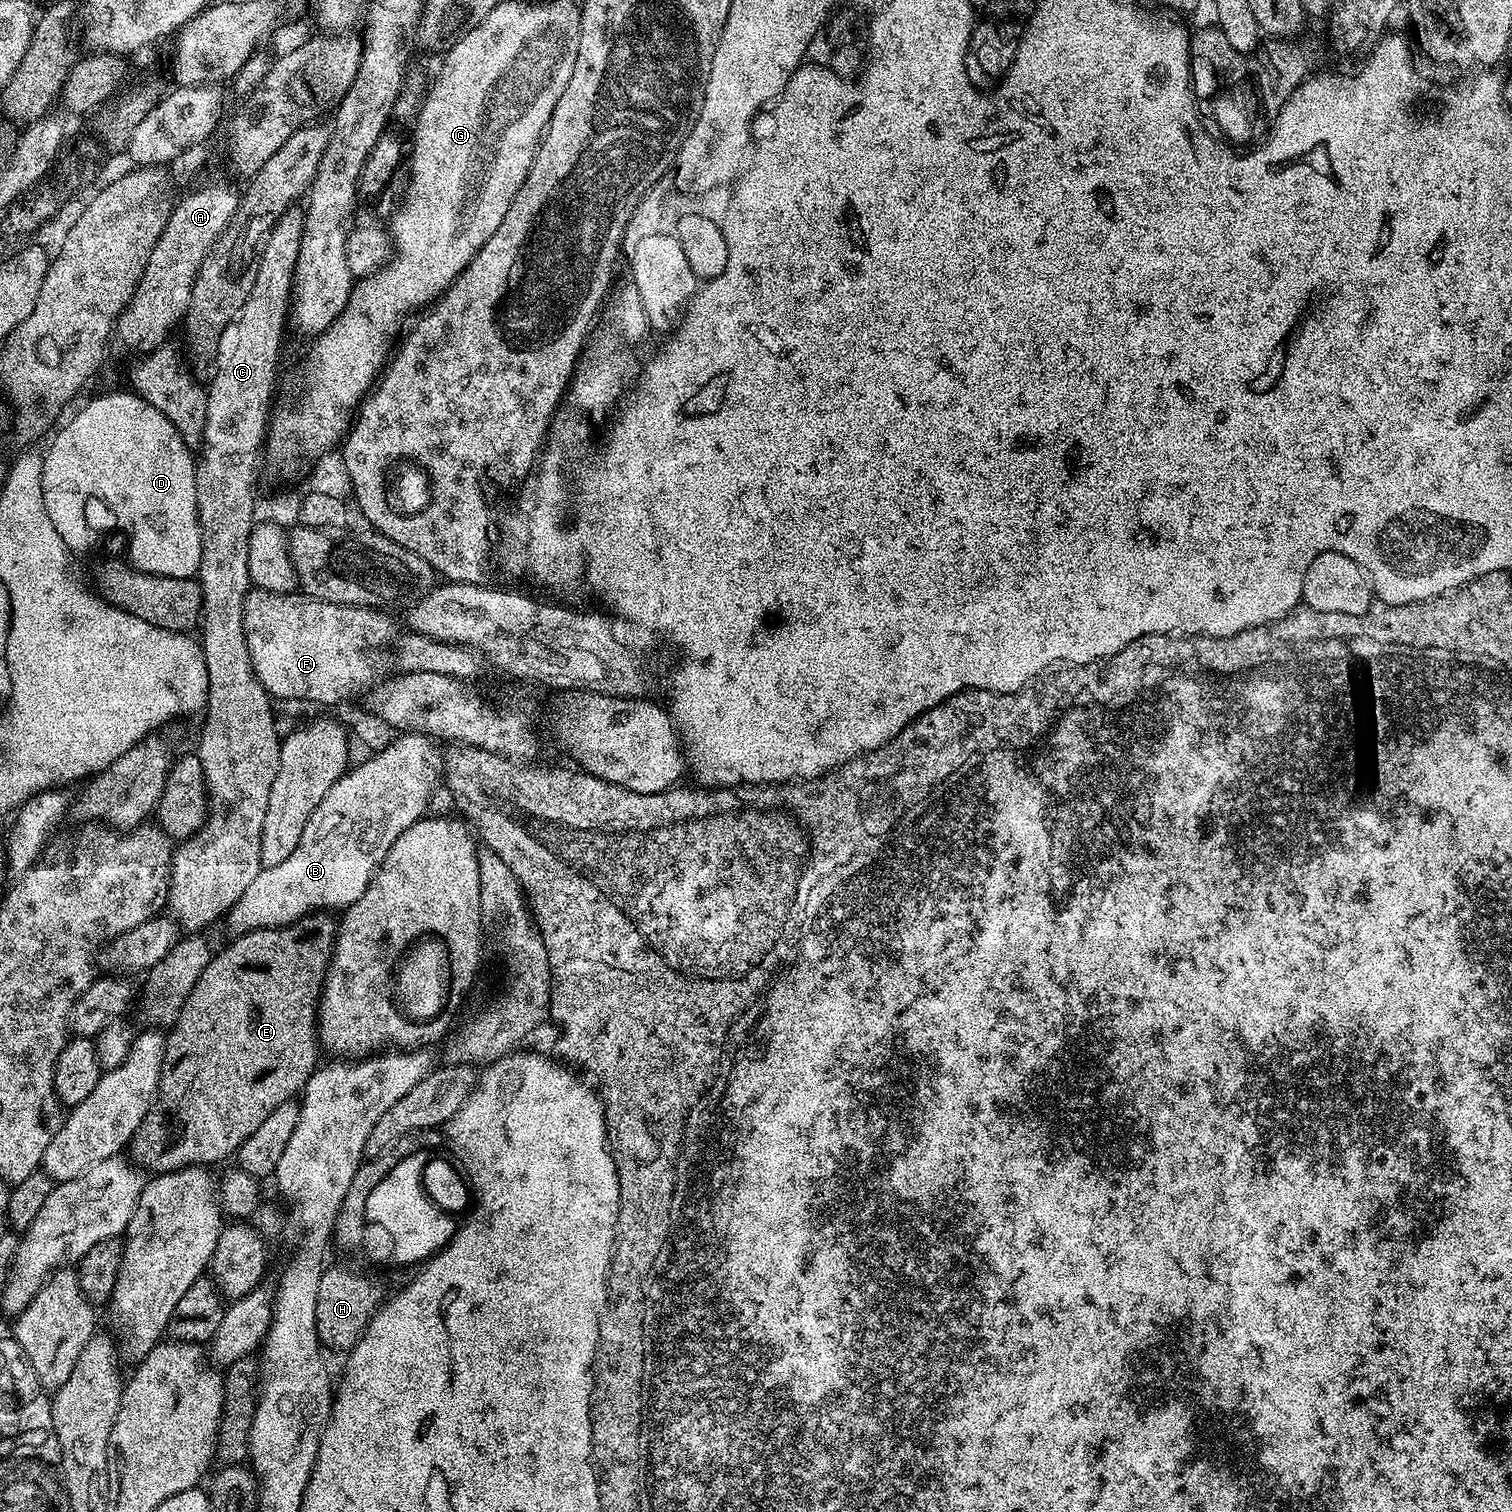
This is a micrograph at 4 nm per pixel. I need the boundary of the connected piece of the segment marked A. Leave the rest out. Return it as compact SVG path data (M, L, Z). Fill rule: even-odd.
M204 184L175 201L130 302L114 321L114 336L122 347L141 348L139 351L147 354L169 339L172 323L183 321L188 312L192 287L206 254L236 215L239 204L238 192L228 184Z

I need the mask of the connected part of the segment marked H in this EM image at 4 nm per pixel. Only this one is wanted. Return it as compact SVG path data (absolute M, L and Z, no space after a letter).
M325 1267L318 1282L318 1306L316 1307L316 1329L321 1345L332 1348L351 1348L360 1341L368 1323L376 1315L382 1303L380 1284L371 1280L356 1268Z

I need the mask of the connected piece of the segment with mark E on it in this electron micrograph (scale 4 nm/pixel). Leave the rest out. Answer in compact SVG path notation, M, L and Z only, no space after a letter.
M327 911L314 912L281 928L259 928L253 932L237 935L234 939L236 941L229 948L224 948L221 952L219 950L213 955L205 972L194 986L194 990L190 991L189 997L182 1001L182 1007L174 1020L176 1025L173 1026L172 1033L170 1031L167 1033L164 1061L160 1071L158 1099L155 1101L154 1110L148 1113L148 1117L140 1123L139 1130L132 1135L130 1153L132 1152L133 1157L131 1156L131 1159L141 1169L152 1174L177 1172L183 1168L213 1166L212 1164L226 1159L227 1156L235 1157L242 1144L254 1134L254 1130L257 1130L258 1126L261 1126L262 1122L265 1122L278 1106L293 1099L297 1094L303 1093L304 1087L308 1085L308 1080L315 1074L321 1063L322 1052L318 1047L320 995L324 993L324 979L328 973L328 964L332 961L332 953L336 951L337 927L338 920L335 915L329 914Z

